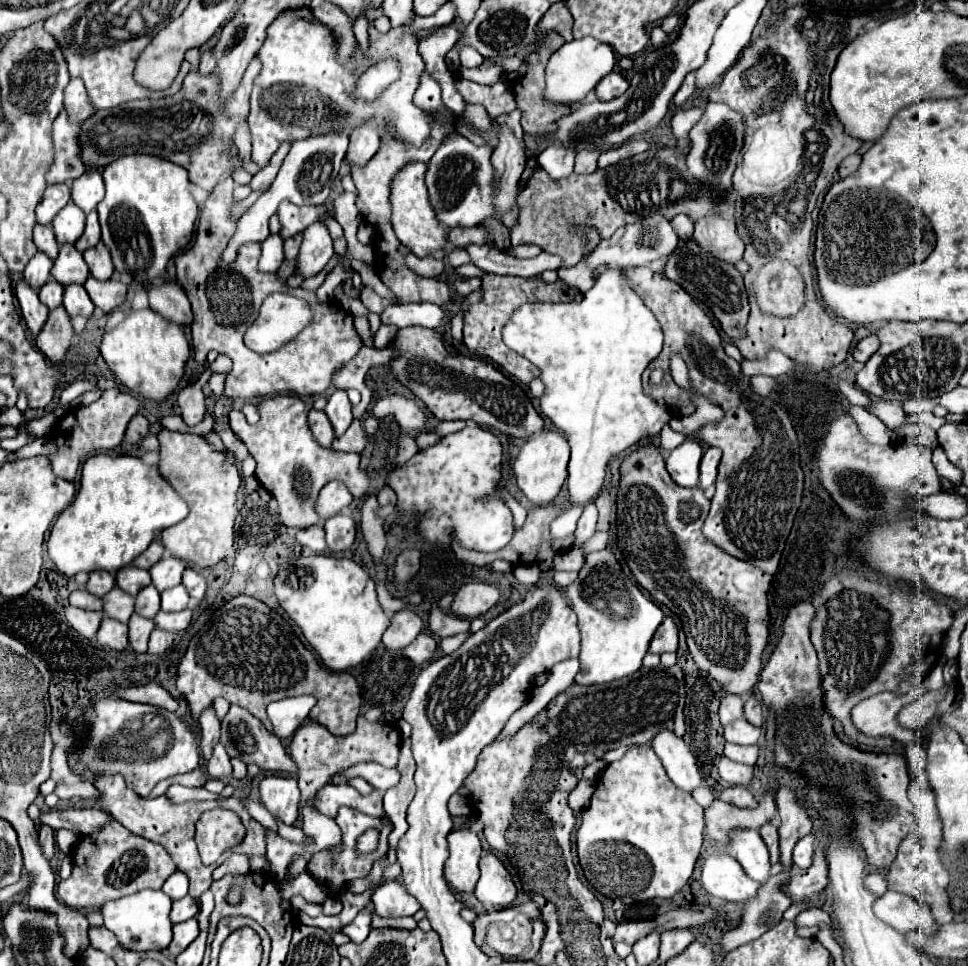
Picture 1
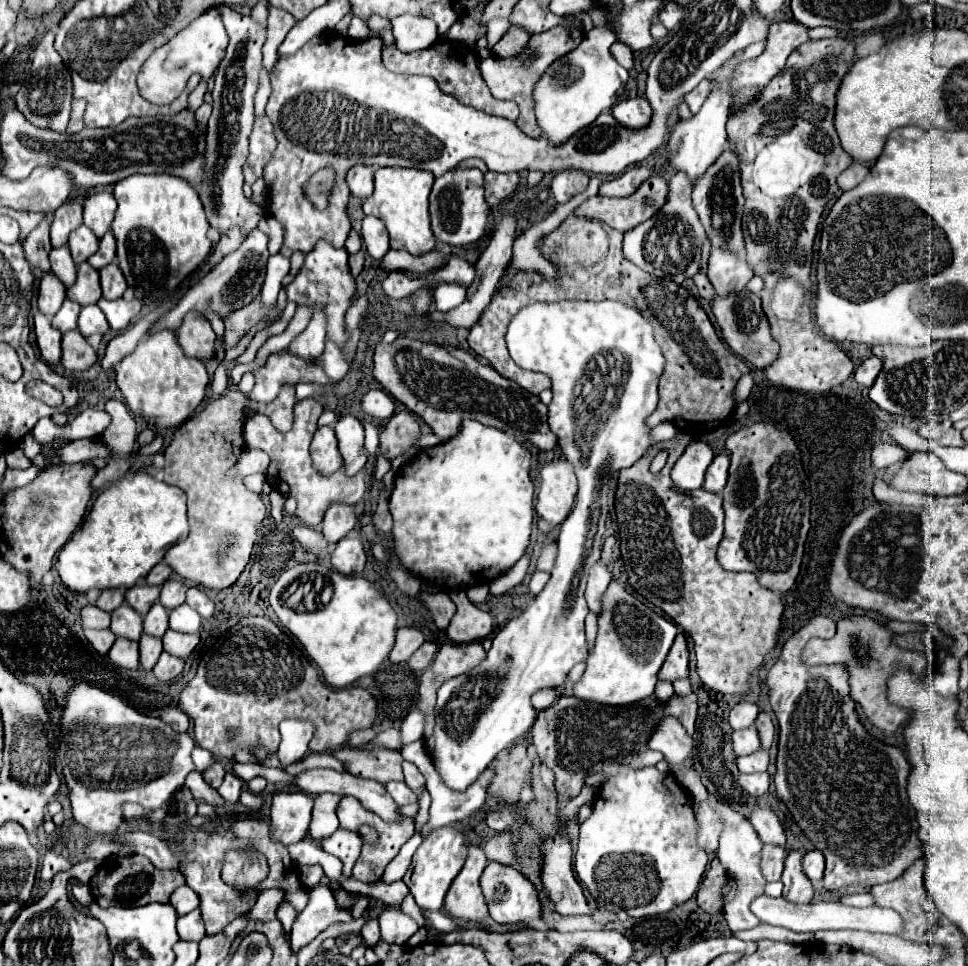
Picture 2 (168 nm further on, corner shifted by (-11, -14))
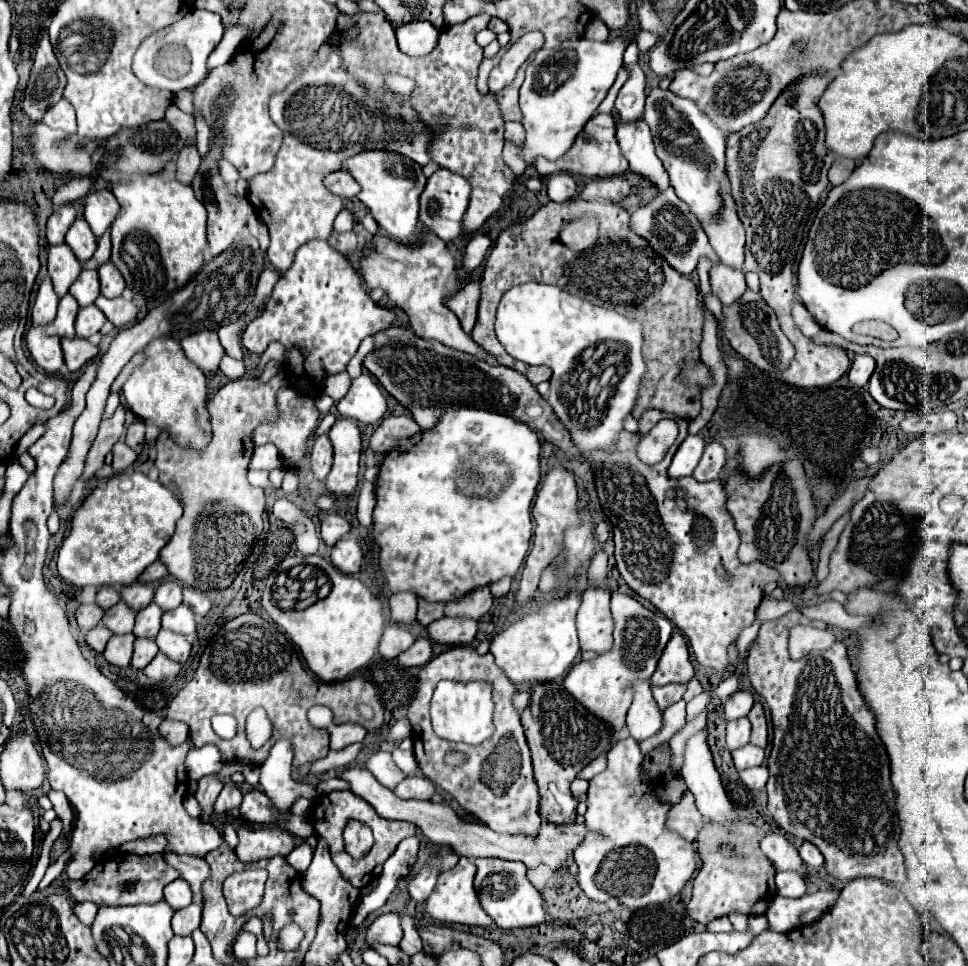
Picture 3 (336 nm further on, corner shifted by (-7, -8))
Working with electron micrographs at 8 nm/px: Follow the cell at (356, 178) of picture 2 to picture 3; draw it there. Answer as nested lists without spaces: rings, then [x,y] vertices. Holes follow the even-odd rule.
[[[338,170],[338,172],[332,172],[332,174],[328,174],[326,178],[324,178],[324,186],[332,192],[332,194],[336,194],[336,196],[340,196],[340,198],[354,198],[358,192],[360,192],[360,186],[358,186],[358,182],[346,172],[346,170]]]

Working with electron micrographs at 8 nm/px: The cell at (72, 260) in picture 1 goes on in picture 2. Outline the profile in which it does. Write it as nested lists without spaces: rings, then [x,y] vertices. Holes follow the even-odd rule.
[[[88,262],[78,264],[78,278],[70,288],[66,288],[66,298],[76,300],[80,306],[88,306],[88,304],[96,304],[100,296],[102,290],[98,280],[98,270],[94,270]]]

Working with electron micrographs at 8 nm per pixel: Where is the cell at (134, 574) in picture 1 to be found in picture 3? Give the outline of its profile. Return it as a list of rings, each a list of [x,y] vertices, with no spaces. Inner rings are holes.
[[[134,582],[130,586],[122,586],[120,590],[122,600],[132,608],[132,610],[142,610],[144,606],[148,606],[154,598],[154,588],[150,584],[142,584],[142,582]]]

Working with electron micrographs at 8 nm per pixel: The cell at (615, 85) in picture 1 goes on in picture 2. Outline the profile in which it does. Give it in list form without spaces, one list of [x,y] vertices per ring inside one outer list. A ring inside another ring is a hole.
[[[636,96],[636,98],[626,98],[626,100],[620,100],[618,104],[614,104],[612,116],[628,128],[642,128],[650,122],[652,108],[646,98]]]

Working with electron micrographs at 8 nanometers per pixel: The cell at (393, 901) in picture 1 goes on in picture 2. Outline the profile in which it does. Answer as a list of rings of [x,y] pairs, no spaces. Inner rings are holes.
[[[386,906],[380,916],[380,932],[382,932],[382,940],[384,942],[394,942],[394,944],[406,944],[410,936],[414,936],[418,932],[418,924],[416,920],[412,920],[410,916],[406,916],[400,908],[396,906]]]

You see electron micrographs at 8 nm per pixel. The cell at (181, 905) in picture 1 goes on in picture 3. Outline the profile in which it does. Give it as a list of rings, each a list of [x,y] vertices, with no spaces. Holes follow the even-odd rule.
[[[192,902],[188,908],[176,910],[174,918],[172,918],[172,930],[178,936],[190,936],[198,926],[200,926],[200,918],[202,916],[202,904],[200,902]]]

